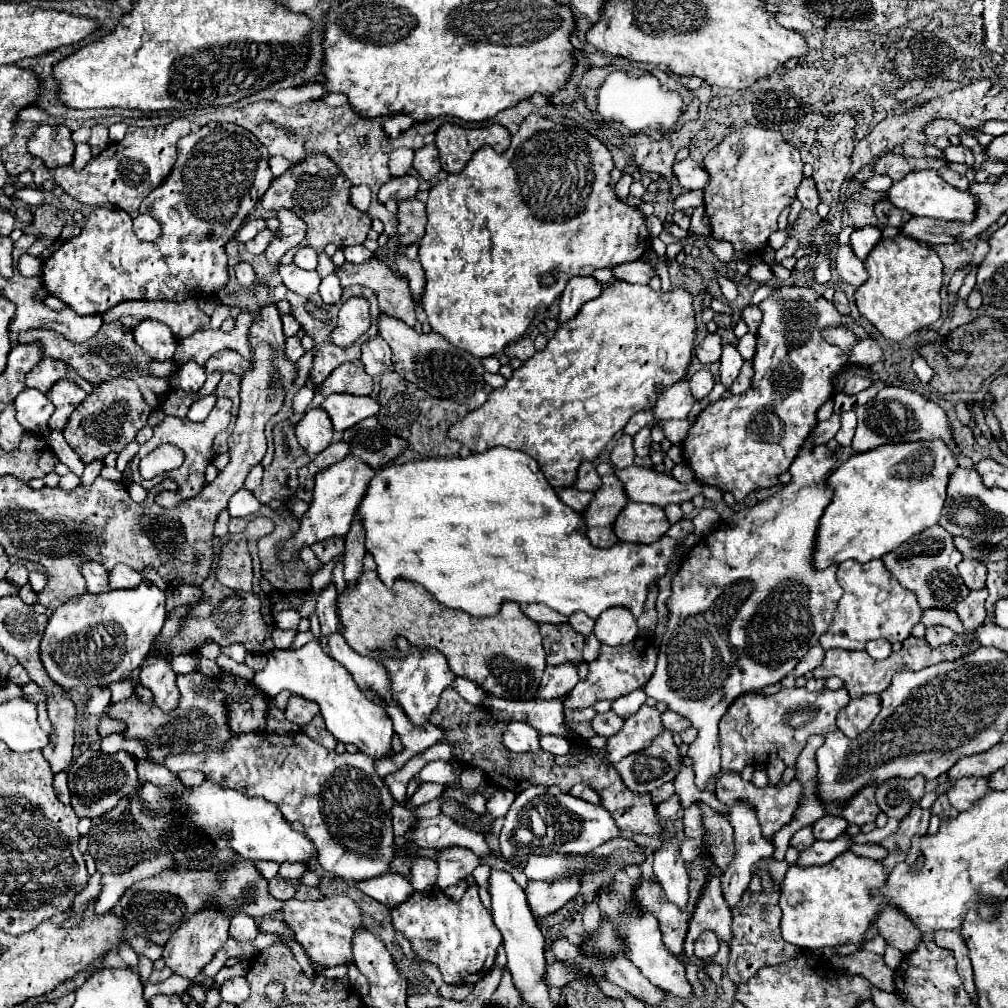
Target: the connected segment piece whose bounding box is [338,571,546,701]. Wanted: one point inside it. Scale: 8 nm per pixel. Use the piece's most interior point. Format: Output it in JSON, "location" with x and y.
{"location":[503,655]}

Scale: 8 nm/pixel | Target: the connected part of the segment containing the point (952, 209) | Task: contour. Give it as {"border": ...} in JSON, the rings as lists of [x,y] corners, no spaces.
{"border":[[[912,171],[904,179],[892,183],[892,187],[886,191],[888,201],[896,205],[898,209],[906,209],[914,217],[932,217],[932,219],[944,219],[944,221],[962,221],[970,223],[974,219],[976,201],[970,195],[970,191],[960,191],[952,185],[948,185],[938,171]]]}

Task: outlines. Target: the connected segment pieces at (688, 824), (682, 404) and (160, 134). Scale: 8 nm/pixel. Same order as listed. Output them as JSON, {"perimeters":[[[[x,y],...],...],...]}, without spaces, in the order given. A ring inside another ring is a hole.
{"perimeters":[[[[690,805],[688,809],[684,809],[682,821],[684,821],[684,835],[686,837],[690,837],[690,839],[702,839],[704,837],[702,811],[698,809],[698,805]]],[[[678,381],[670,387],[664,387],[662,391],[658,389],[654,417],[658,421],[660,419],[686,419],[694,401],[696,399],[690,393],[688,381]]],[[[178,117],[172,123],[156,129],[128,127],[128,133],[122,141],[110,143],[106,149],[92,147],[94,159],[80,173],[76,173],[72,165],[54,169],[56,183],[82,205],[92,205],[92,207],[110,205],[134,213],[138,211],[142,199],[148,193],[152,193],[170,175],[176,163],[176,143],[188,133],[190,133],[190,123],[184,117]]]]}

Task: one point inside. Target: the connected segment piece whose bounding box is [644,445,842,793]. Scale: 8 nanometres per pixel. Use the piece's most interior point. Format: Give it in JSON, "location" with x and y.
{"location":[746,605]}

